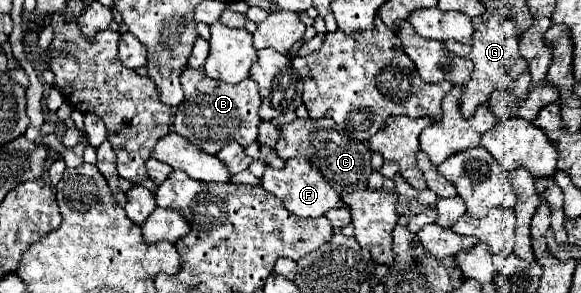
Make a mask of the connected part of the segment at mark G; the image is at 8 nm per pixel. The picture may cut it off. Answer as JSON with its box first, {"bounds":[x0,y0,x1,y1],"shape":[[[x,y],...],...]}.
{"bounds":[444,20,528,118],"shape":[[[490,20],[482,32],[474,32],[472,44],[444,42],[444,46],[448,48],[448,52],[462,56],[462,58],[468,58],[474,64],[472,74],[470,74],[470,82],[464,84],[462,98],[458,100],[458,106],[460,106],[460,112],[464,118],[470,118],[480,104],[486,104],[488,96],[494,90],[508,88],[520,74],[524,74],[528,70],[526,60],[522,60],[520,52],[518,52],[518,34],[516,34],[512,20],[500,20],[500,22]]]}

